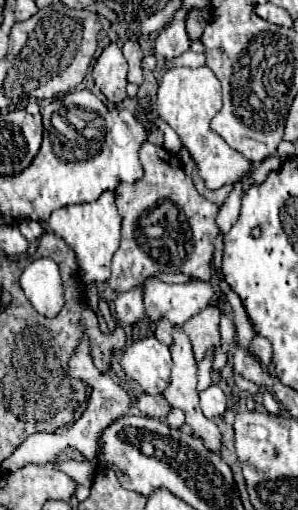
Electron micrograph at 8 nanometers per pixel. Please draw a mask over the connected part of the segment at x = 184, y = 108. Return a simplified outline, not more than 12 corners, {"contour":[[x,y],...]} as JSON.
{"contour":[[209,66],[165,72],[157,114],[209,190],[253,168],[209,122],[221,84]]}

